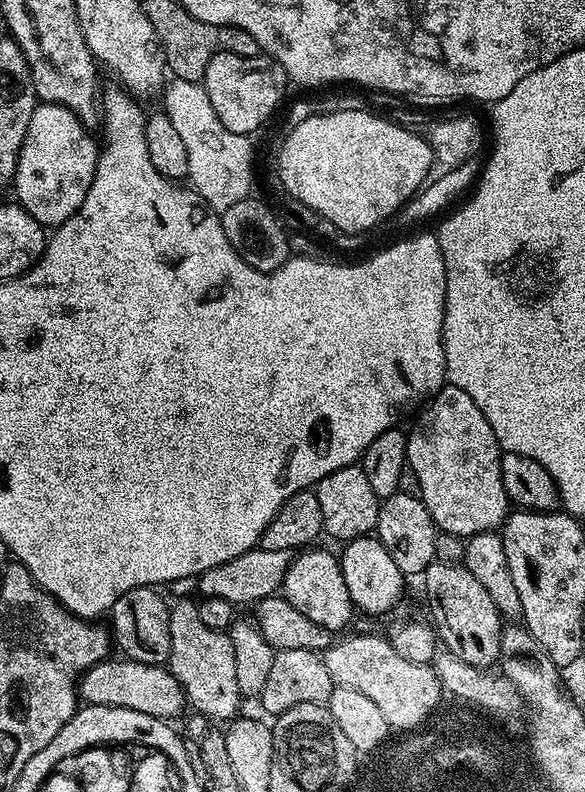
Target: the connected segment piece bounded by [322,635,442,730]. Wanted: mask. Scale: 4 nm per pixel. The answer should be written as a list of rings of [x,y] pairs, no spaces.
[[[347,636],[340,638],[345,640],[337,639],[329,644],[322,653],[326,670],[330,670],[332,683],[337,688],[349,688],[358,690],[358,694],[366,694],[366,698],[370,698],[370,702],[375,702],[378,710],[386,714],[386,722],[393,729],[416,727],[418,722],[421,722],[420,716],[423,716],[424,712],[428,711],[428,707],[432,706],[432,701],[441,703],[442,685],[435,667],[402,658],[392,645],[391,639],[383,640],[380,636]]]

